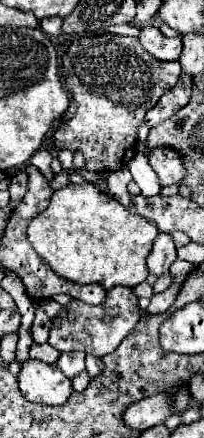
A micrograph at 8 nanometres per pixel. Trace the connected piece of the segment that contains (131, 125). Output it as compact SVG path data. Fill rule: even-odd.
M102 34L102 36L84 36L74 40L66 54L62 56L62 74L64 74L64 88L68 94L78 102L76 116L64 126L54 132L54 148L68 148L80 150L86 158L88 172L108 174L120 168L126 168L128 162L136 156L136 142L138 142L138 126L144 124L146 112L160 100L162 92L174 88L180 78L180 64L178 62L158 62L154 60L138 42L136 36L118 36L118 34Z

